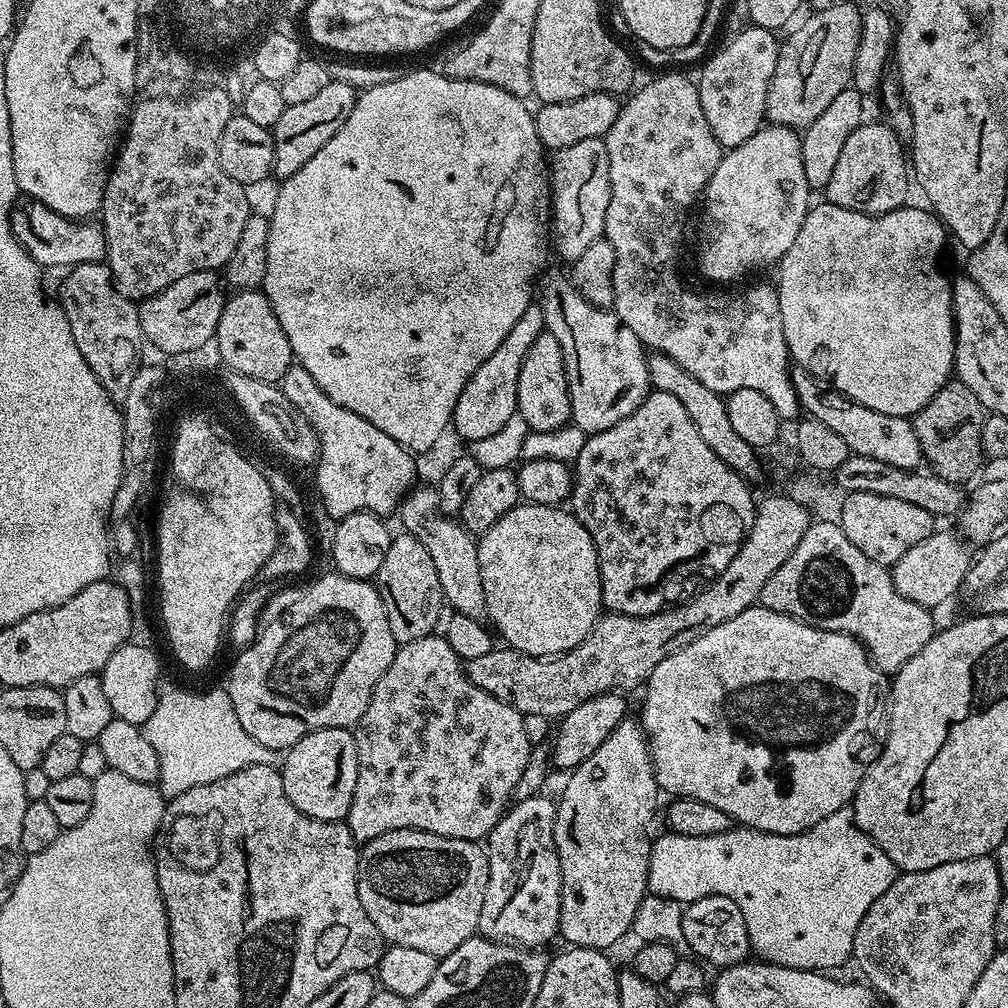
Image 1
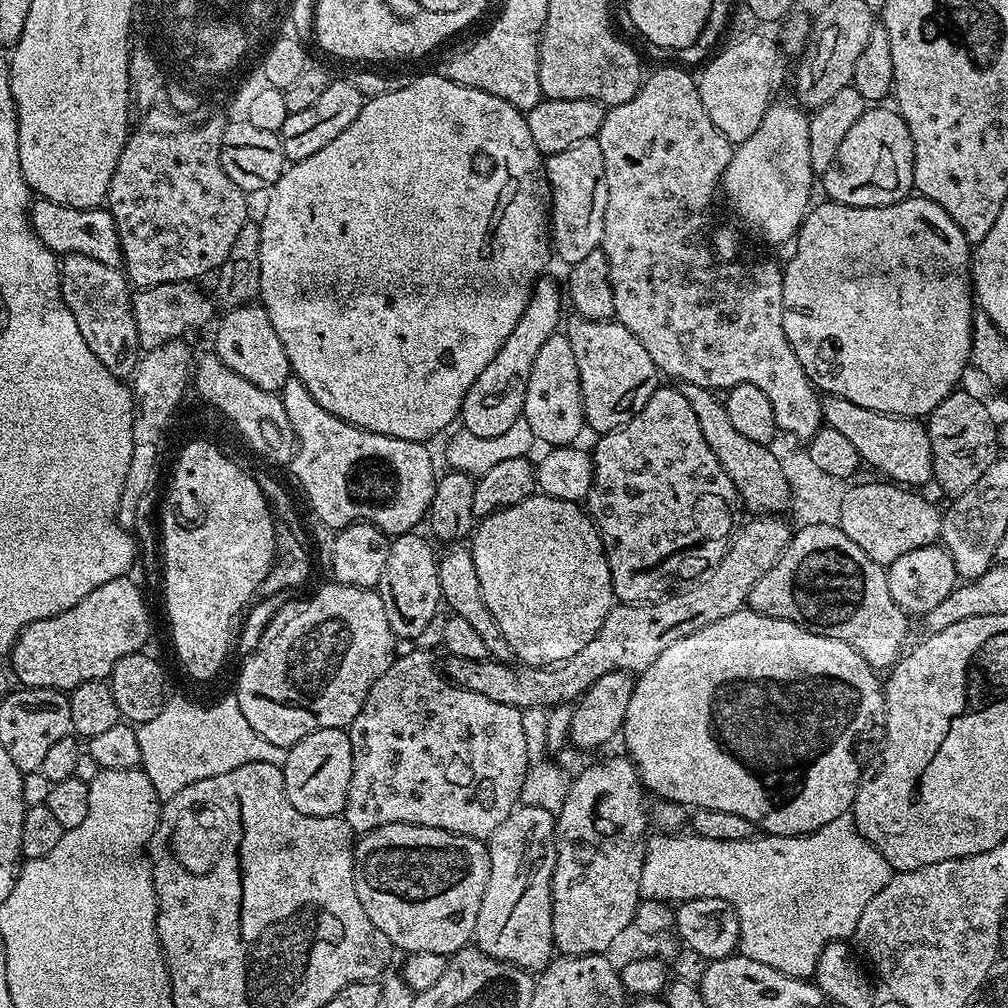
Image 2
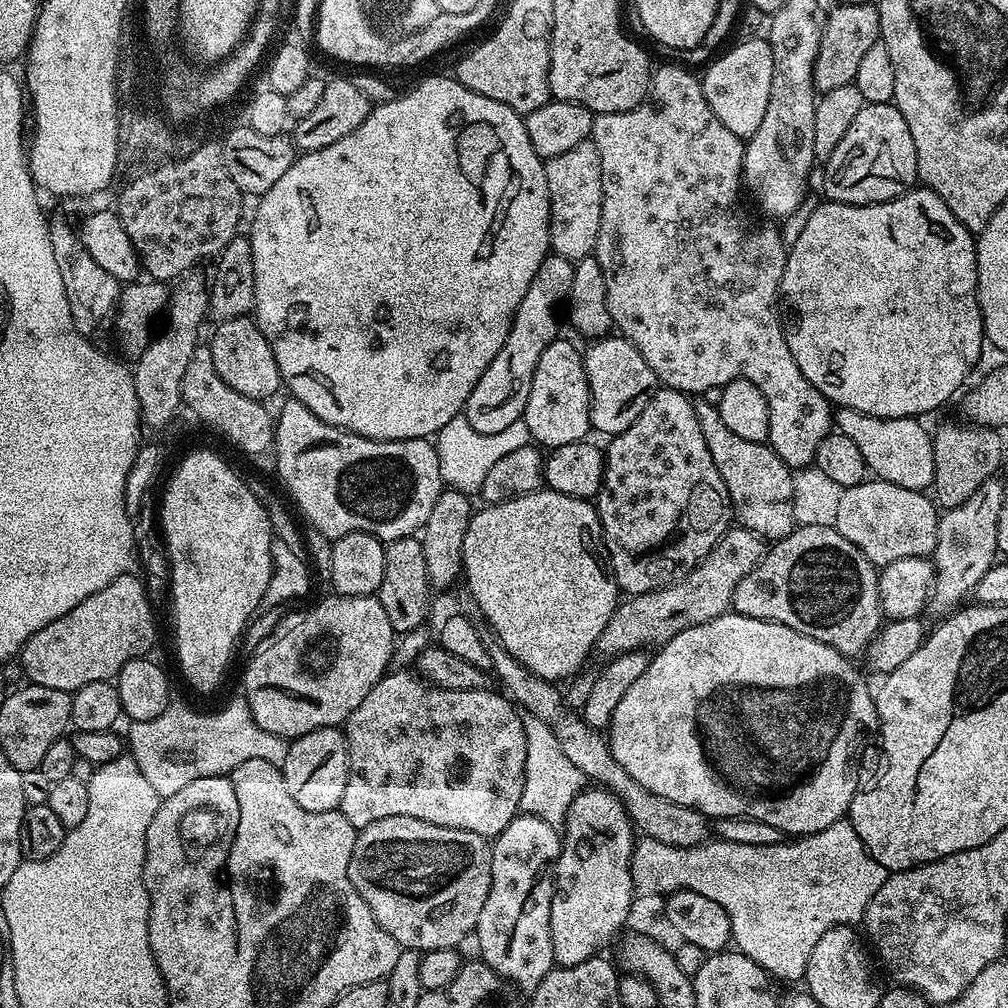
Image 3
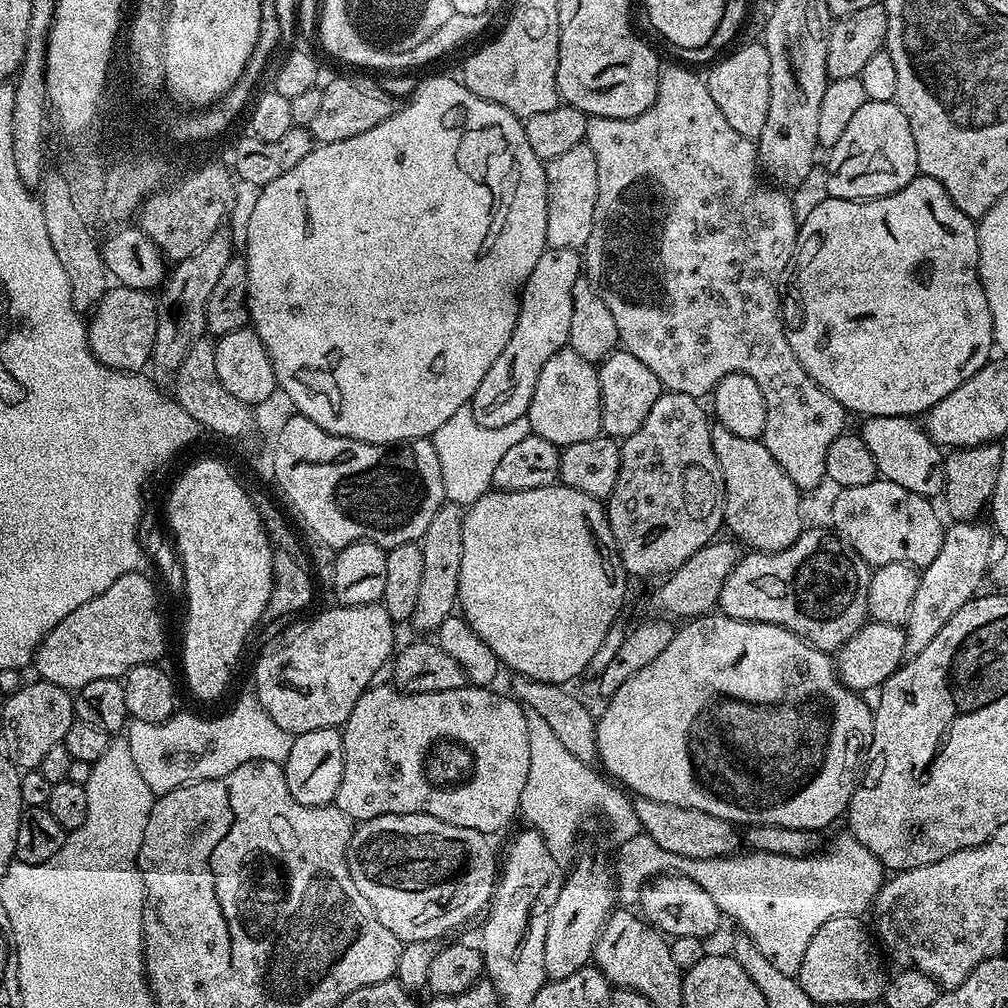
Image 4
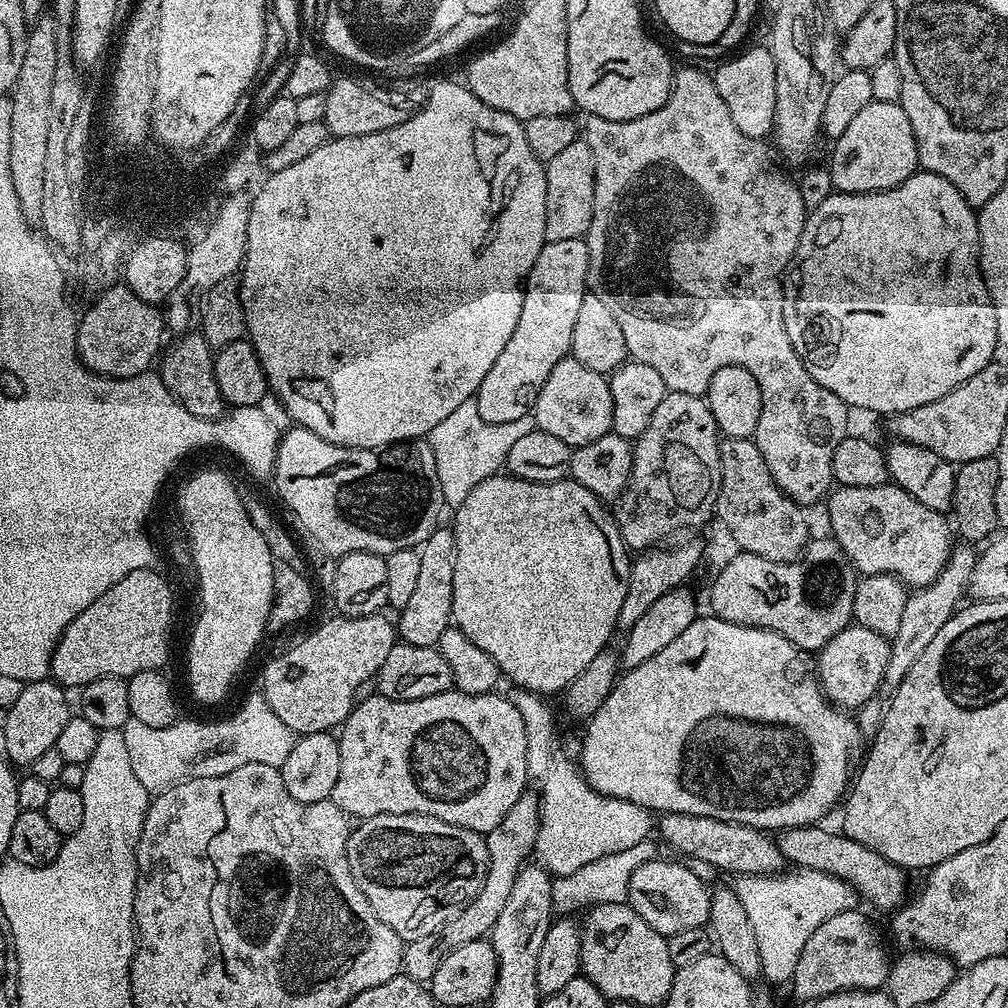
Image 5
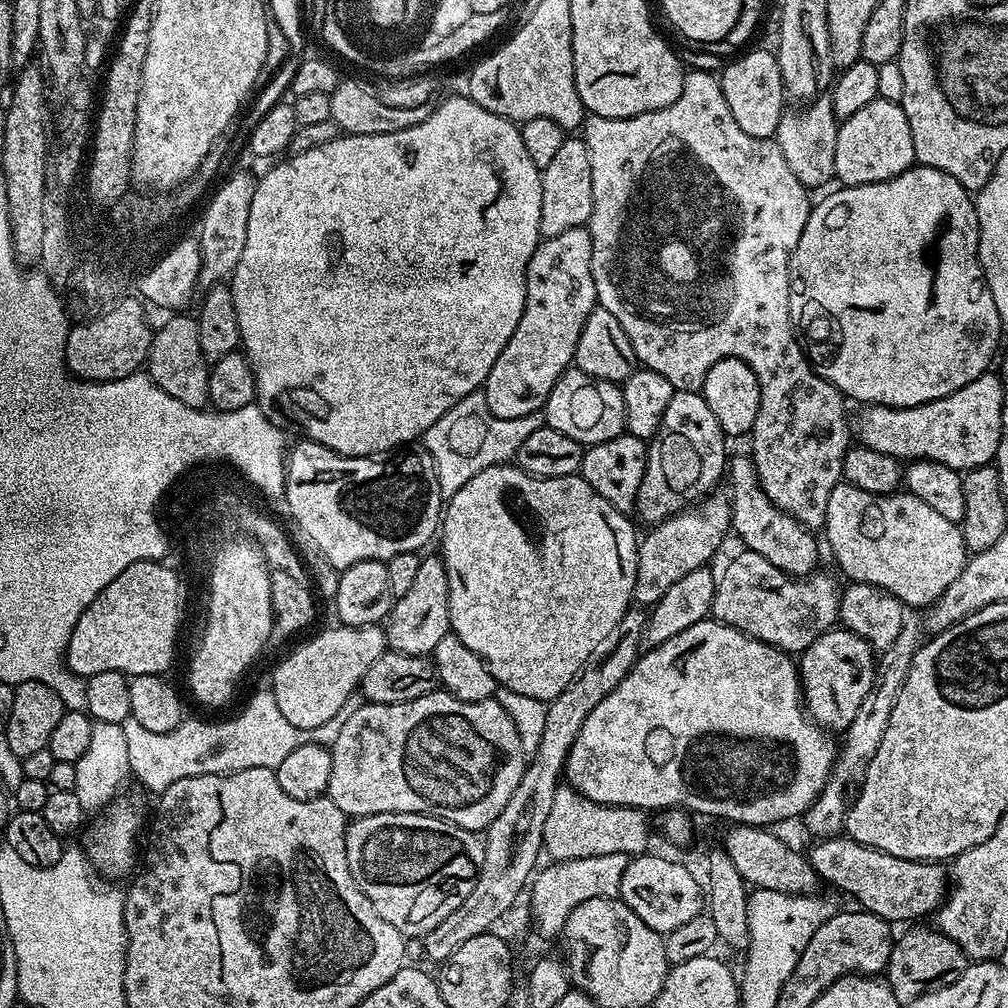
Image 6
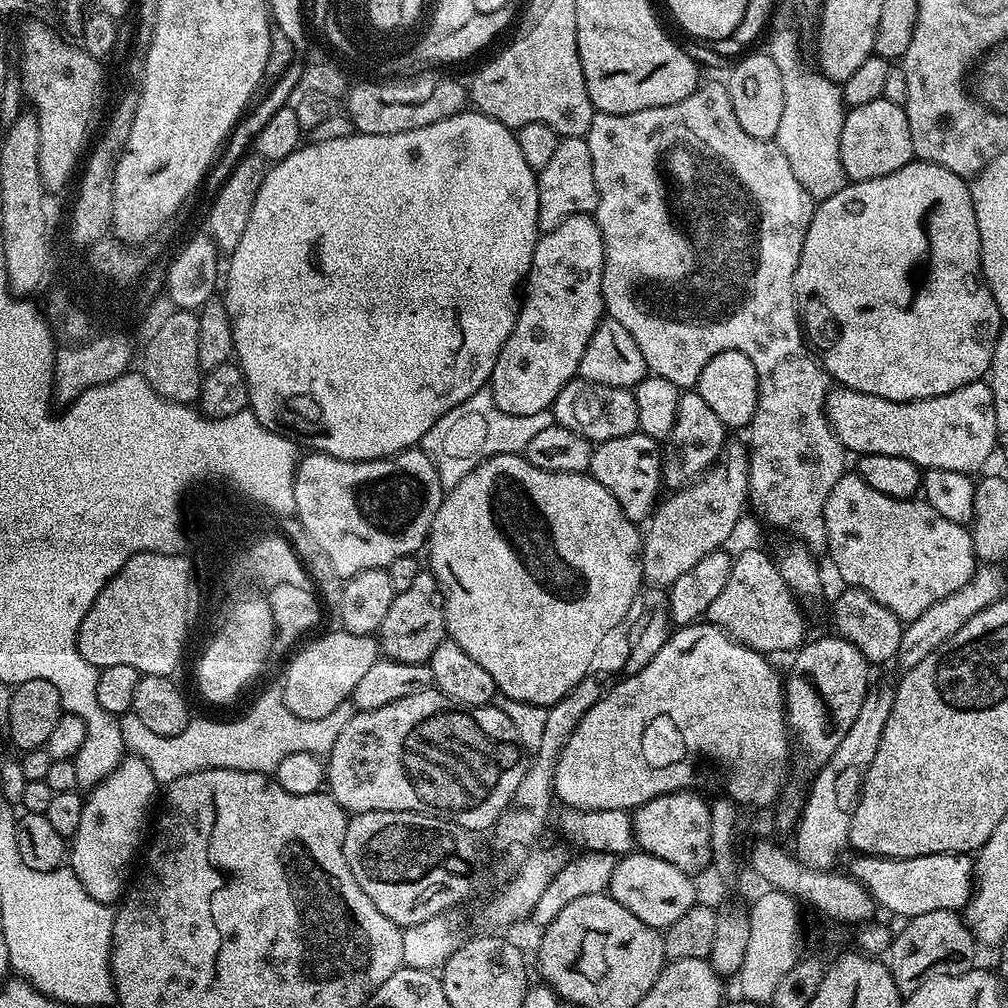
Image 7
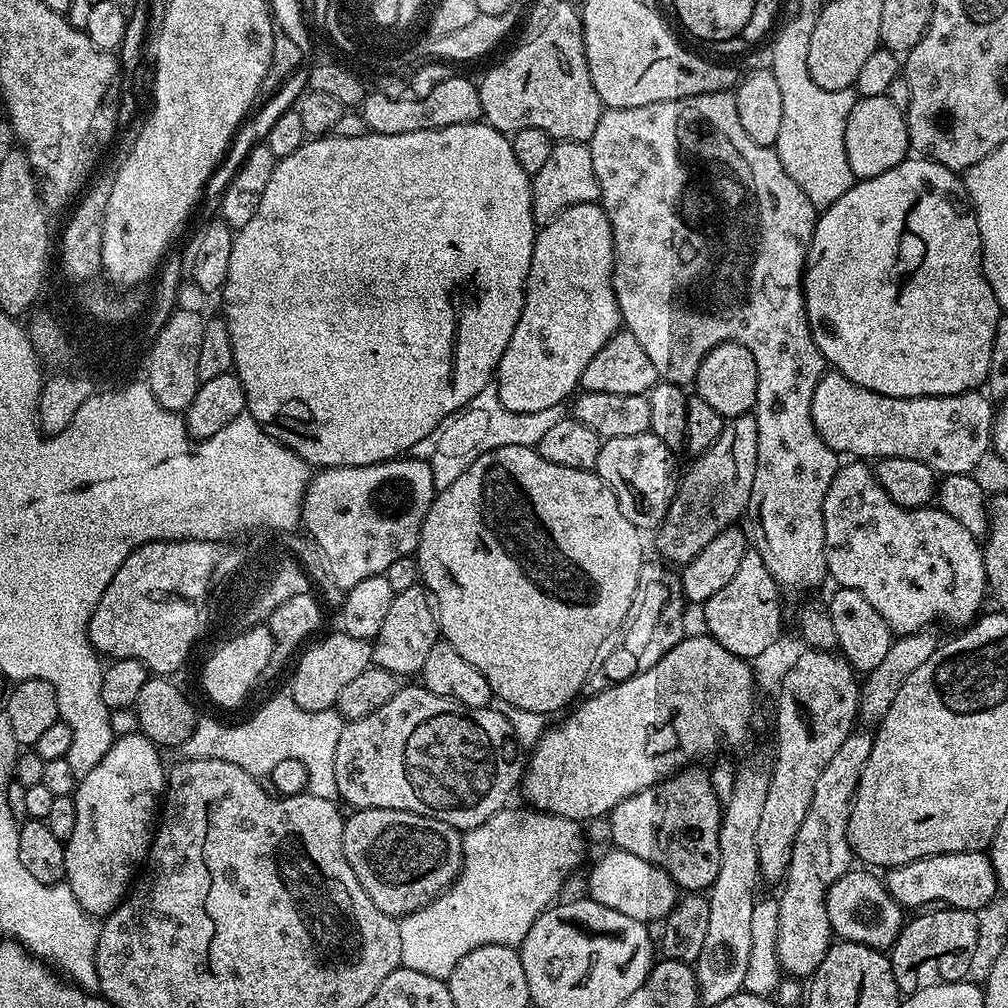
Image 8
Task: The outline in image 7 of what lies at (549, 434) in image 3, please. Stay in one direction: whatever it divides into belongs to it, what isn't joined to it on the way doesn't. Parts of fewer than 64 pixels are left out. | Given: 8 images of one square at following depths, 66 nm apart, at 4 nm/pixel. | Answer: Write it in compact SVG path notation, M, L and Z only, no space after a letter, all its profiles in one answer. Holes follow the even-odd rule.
M579 378L571 380L558 394L550 409L555 423L582 434L587 440L599 442L610 438L622 438L638 429L638 404L635 391L614 386L598 386Z

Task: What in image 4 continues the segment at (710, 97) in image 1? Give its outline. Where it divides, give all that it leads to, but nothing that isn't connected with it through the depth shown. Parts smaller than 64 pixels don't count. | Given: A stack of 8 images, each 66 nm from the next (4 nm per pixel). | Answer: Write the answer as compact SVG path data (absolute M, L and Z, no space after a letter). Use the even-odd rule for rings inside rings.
M760 42L731 52L707 69L706 83L726 122L730 122L738 134L756 140L762 134L762 126L766 126L766 110L770 110L770 54L766 54Z

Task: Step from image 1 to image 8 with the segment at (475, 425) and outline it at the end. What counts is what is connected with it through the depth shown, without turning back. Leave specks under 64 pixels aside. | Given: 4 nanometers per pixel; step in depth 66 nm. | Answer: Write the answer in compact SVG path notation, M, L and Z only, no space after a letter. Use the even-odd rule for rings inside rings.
M599 203L570 206L537 231L522 314L494 377L496 393L506 410L526 414L550 410L577 391L586 362L622 328L612 285L613 266L612 227Z

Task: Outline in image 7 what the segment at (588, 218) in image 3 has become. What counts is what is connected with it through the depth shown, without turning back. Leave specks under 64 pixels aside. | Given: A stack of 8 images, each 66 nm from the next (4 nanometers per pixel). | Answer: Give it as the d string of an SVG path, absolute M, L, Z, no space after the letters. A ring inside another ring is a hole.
M566 136L558 142L558 150L537 175L538 226L541 233L554 230L571 216L595 213L598 206L598 186L594 186L594 162L590 162L590 146L582 136Z

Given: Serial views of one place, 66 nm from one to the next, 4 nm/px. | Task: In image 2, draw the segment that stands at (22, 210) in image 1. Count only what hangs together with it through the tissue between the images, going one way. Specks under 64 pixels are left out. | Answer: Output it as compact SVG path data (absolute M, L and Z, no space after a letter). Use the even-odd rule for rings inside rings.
M36 198L31 201L28 209L28 223L32 225L32 233L52 252L57 254L77 252L86 258L94 258L94 262L105 264L109 270L121 267L118 234L114 218L109 214L107 207L78 209Z

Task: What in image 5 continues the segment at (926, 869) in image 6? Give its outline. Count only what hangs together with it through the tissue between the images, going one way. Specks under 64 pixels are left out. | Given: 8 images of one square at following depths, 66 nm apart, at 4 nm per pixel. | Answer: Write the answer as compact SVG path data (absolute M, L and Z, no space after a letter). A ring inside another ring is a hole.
M815 824L783 829L779 833L780 837L778 836L780 853L789 865L806 870L818 870L851 884L861 901L869 900L876 908L899 908L909 895L909 873L894 862L882 858L882 854L854 842L839 831L836 832L827 832L824 826Z

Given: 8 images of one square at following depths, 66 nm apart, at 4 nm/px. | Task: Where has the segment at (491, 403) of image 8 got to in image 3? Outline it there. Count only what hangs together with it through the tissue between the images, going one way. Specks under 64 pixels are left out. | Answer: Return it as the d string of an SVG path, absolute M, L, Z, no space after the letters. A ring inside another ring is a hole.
M461 414L450 418L450 422L442 426L442 430L434 437L434 443L445 485L457 488L460 492L476 494L482 482L486 482L486 473L505 454L510 454L510 450L522 450L522 446L530 443L530 437L523 418L510 422L510 426L506 430L498 430L498 434L478 434L478 430L474 430L474 426L470 426L470 422Z

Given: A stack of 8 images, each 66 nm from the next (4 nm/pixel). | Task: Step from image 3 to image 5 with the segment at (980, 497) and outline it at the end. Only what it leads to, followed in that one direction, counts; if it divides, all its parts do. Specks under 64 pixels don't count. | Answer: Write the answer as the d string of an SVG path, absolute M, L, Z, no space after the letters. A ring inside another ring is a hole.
M956 546L948 555L948 561L943 570L924 588L917 588L909 595L905 608L902 609L902 619L898 625L898 634L890 638L890 659L886 662L886 672L880 683L880 692L891 694L898 690L902 678L910 674L910 666L922 658L926 646L934 642L938 630L946 626L948 619L958 611L958 605L965 599L970 582L970 574L974 574L977 549L972 546ZM964 547L964 548L960 548ZM961 599L961 600L960 600ZM960 600L960 601L959 601ZM957 603L957 604L956 604Z

